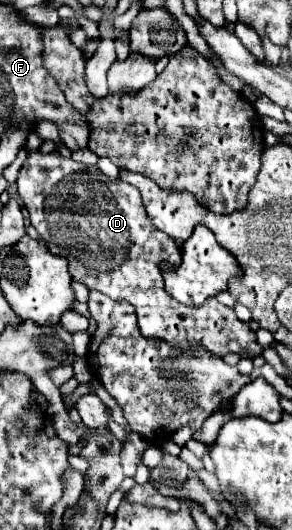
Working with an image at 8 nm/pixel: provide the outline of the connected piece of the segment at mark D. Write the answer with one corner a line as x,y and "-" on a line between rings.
53,152
38,155
30,153
22,165
16,179
18,193
50,253
70,263
74,281
84,283
88,289
98,289
116,301
124,299
134,305
140,333
156,337
176,351
194,353
196,349
204,349
216,357
224,357
226,353
250,349
254,355
260,355
262,347
256,343
254,331
234,315
234,309
224,307
216,299
200,307
186,307
166,293
159,265
162,258
171,254
171,258
177,258
178,266
180,248
174,239
150,223
136,187
120,179
110,181
96,165
76,163

